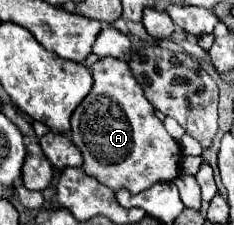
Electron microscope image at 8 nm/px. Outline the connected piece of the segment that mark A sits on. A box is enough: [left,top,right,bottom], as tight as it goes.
[71,58,181,194]

